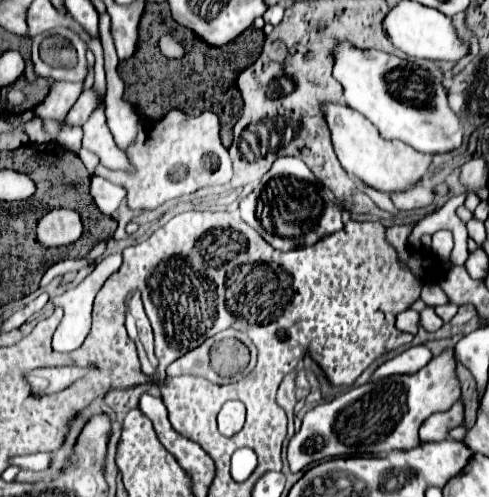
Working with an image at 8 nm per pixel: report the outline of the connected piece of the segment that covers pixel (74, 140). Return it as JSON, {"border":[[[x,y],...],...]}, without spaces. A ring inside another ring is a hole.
{"border":[[[66,126],[58,136],[58,144],[62,146],[62,150],[74,152],[74,154],[80,150],[80,140],[82,140],[82,128]]]}

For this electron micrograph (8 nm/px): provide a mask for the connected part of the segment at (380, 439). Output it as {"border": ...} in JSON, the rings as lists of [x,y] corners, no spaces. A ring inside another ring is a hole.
{"border":[[[444,350],[440,356],[434,356],[432,362],[420,372],[412,376],[398,376],[398,388],[396,380],[392,378],[384,382],[368,382],[308,410],[302,420],[302,428],[288,442],[290,472],[300,472],[310,464],[334,456],[382,458],[392,450],[416,448],[420,444],[420,424],[430,414],[448,410],[460,396],[454,366],[456,362],[452,352]]]}

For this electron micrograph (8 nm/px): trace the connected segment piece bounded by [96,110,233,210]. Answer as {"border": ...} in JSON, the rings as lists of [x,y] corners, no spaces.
{"border":[[[170,110],[164,120],[160,122],[146,122],[144,124],[144,138],[136,138],[136,144],[126,150],[130,162],[136,166],[136,174],[128,176],[118,170],[108,170],[98,166],[96,174],[104,176],[110,182],[116,182],[126,188],[128,206],[132,210],[154,210],[172,198],[180,198],[184,194],[192,194],[206,186],[227,187],[233,177],[233,164],[228,156],[228,150],[220,142],[220,120],[214,112],[202,112],[200,116],[188,116],[180,110]]]}

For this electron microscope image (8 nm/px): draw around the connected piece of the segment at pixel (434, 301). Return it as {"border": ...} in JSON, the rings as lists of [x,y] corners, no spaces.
{"border":[[[425,283],[420,298],[428,306],[440,306],[450,304],[448,296],[442,292],[438,283]]]}

